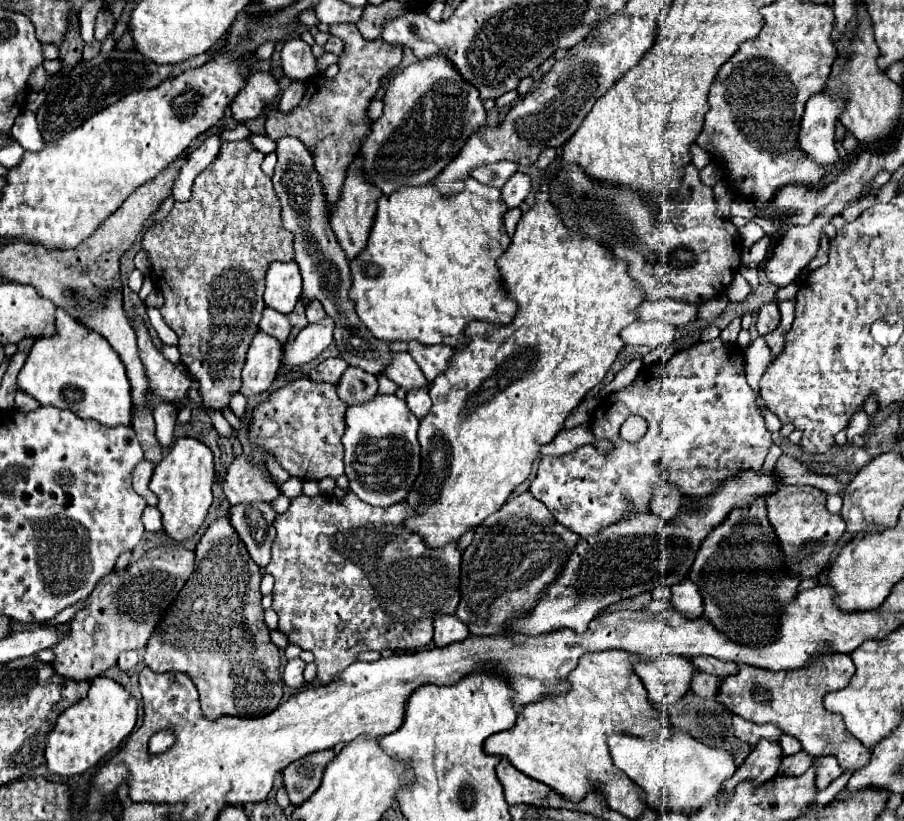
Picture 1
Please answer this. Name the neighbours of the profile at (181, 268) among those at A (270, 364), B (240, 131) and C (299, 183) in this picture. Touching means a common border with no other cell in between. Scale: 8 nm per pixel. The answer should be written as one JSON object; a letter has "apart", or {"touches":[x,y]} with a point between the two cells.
{"A":{"touches":[245,360]},"B":{"touches":[234,140]},"C":{"touches":[282,219]}}

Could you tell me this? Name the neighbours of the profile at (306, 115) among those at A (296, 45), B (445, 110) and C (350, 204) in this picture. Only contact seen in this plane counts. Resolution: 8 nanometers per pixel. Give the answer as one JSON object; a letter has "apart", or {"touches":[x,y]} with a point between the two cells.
{"A":{"touches":[312,76]},"B":{"touches":[364,138]},"C":{"touches":[342,185]}}

